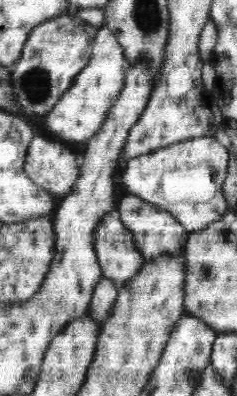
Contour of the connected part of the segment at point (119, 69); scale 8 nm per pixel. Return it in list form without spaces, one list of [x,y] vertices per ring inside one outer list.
[[[105,25],[98,28],[97,37],[93,43],[93,55],[89,63],[75,76],[71,87],[63,97],[45,114],[45,125],[49,133],[55,133],[53,138],[59,141],[87,141],[95,135],[107,117],[111,106],[119,97],[125,85],[125,76],[130,68],[123,47],[117,41],[115,34]]]

